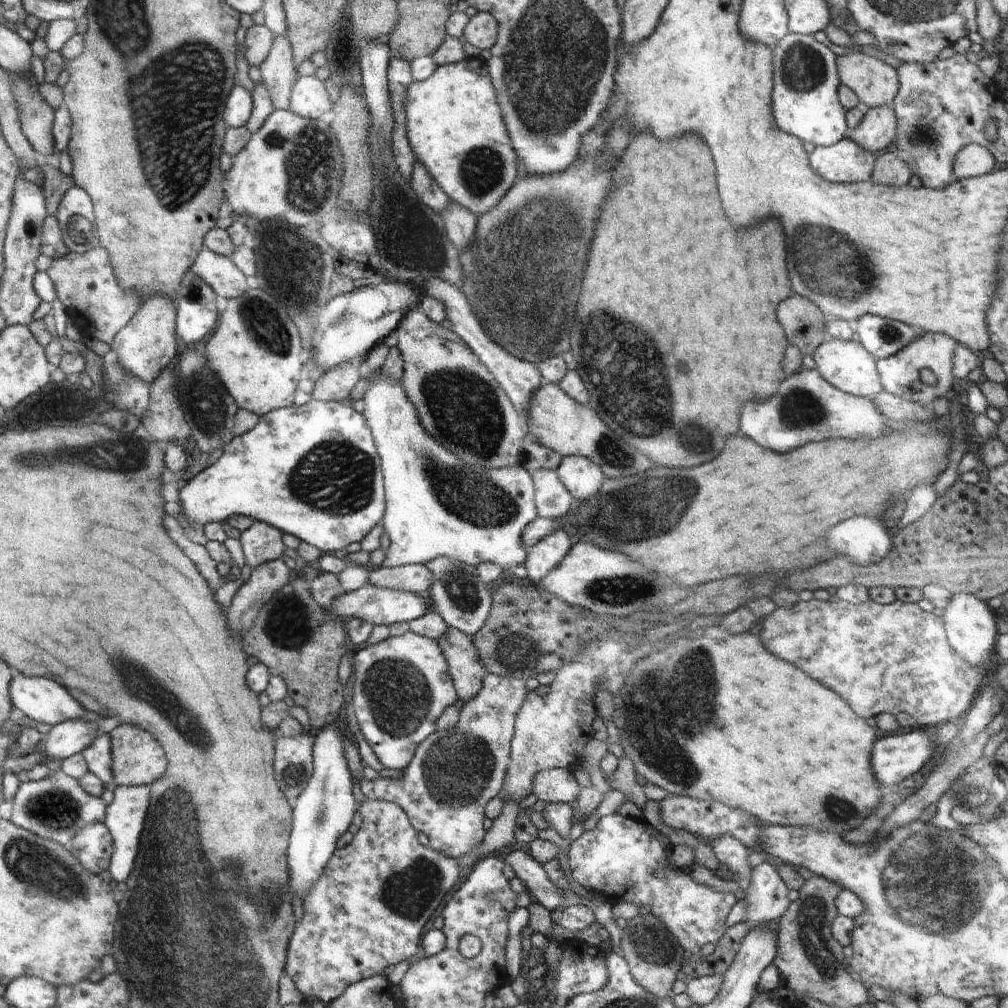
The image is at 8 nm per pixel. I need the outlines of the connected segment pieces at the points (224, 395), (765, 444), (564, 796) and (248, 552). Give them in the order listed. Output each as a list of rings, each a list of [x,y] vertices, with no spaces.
[[[191,346],[174,363],[177,372],[175,391],[179,407],[183,410],[186,422],[191,428],[192,438],[196,441],[203,455],[209,455],[216,448],[224,448],[234,438],[234,416],[239,408],[235,399],[228,394],[221,380],[207,365],[201,346]]]
[[[815,368],[786,378],[780,384],[778,394],[768,402],[744,406],[740,428],[762,448],[786,452],[794,446],[828,438],[878,438],[884,432],[884,420],[871,398],[838,390]]]
[[[549,768],[541,770],[534,775],[532,793],[536,798],[546,803],[569,804],[577,816],[573,806],[579,793],[576,778],[570,769]]]
[[[254,521],[240,536],[240,544],[248,566],[253,569],[258,565],[280,559],[282,546],[282,531],[270,523]]]

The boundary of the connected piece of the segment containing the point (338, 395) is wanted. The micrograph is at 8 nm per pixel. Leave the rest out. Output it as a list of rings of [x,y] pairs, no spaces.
[[[345,363],[326,371],[316,382],[312,398],[319,401],[346,401],[358,382],[358,365]]]

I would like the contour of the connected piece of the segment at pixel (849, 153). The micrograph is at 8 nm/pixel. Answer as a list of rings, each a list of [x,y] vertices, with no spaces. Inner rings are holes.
[[[847,137],[827,147],[818,145],[809,154],[809,162],[828,182],[857,183],[871,180],[875,158]]]

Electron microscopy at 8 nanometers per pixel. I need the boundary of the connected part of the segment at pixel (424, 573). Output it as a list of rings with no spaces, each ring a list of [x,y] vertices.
[[[411,564],[397,567],[370,567],[368,584],[381,588],[428,596],[432,573],[424,566]]]

